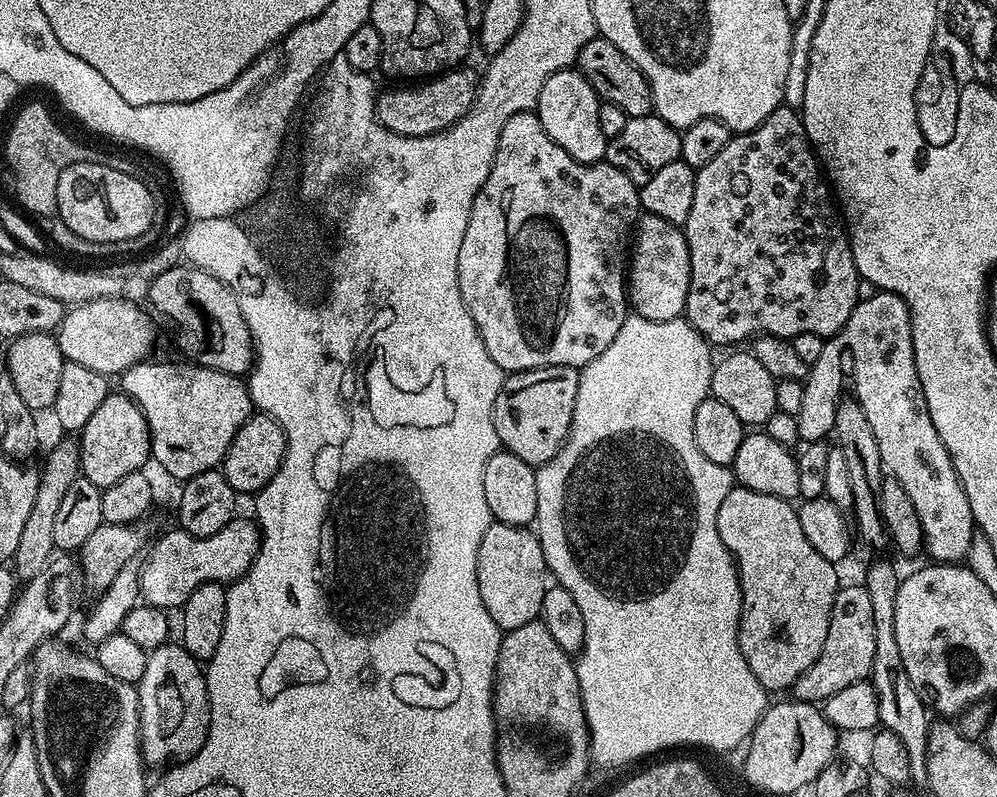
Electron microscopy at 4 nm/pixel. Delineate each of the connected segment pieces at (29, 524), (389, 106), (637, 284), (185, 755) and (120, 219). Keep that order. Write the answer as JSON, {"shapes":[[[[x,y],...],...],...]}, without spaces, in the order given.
{"shapes":[[[[64,438],[60,440],[48,452],[48,458],[39,473],[39,486],[37,497],[27,515],[26,526],[23,527],[22,538],[18,541],[18,548],[14,557],[14,571],[16,579],[20,582],[27,582],[34,578],[36,574],[42,574],[42,570],[53,559],[57,551],[54,546],[54,521],[58,514],[58,509],[62,503],[62,497],[66,495],[66,490],[70,490],[70,485],[81,475],[80,471],[80,446],[75,439]]],[[[469,66],[449,68],[447,72],[413,83],[408,88],[392,88],[376,97],[376,117],[394,134],[429,136],[456,124],[469,110],[480,89],[480,76]]],[[[647,214],[639,217],[630,248],[630,267],[626,272],[626,295],[635,315],[647,320],[678,320],[684,316],[690,286],[690,250],[677,225]]],[[[169,642],[164,644],[160,648],[151,649],[148,661],[146,662],[146,674],[142,674],[140,683],[138,685],[138,691],[140,694],[140,751],[144,753],[145,765],[152,766],[152,764],[164,764],[167,765],[168,759],[172,759],[172,762],[183,762],[194,758],[194,754],[198,754],[198,750],[202,750],[202,746],[206,742],[208,737],[208,731],[210,730],[210,706],[208,705],[208,687],[204,681],[205,669],[202,667],[201,661],[195,660],[195,658],[188,653],[184,647],[179,643]]],[[[80,158],[65,163],[58,178],[56,215],[79,237],[90,242],[122,242],[137,238],[154,223],[157,219],[156,200],[138,177],[108,164],[95,164]]]]}

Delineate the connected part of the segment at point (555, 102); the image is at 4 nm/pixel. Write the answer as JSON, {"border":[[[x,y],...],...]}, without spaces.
{"border":[[[565,66],[546,78],[546,86],[542,86],[542,94],[538,94],[534,111],[542,122],[542,130],[546,130],[546,134],[550,134],[550,138],[570,154],[570,158],[583,164],[598,164],[604,160],[609,141],[609,137],[602,134],[602,126],[598,126],[601,103],[594,86],[586,82],[584,75],[575,67]]]}

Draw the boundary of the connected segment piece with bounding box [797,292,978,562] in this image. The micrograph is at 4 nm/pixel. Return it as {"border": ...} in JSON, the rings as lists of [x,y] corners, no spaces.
{"border":[[[889,292],[881,295],[878,302],[857,303],[850,318],[845,322],[843,330],[825,339],[821,355],[816,362],[809,365],[808,375],[802,382],[802,410],[797,416],[799,439],[803,443],[819,443],[827,439],[834,429],[835,416],[840,403],[840,396],[838,396],[840,384],[844,382],[838,370],[838,356],[842,348],[848,348],[850,354],[854,354],[854,374],[850,378],[850,384],[856,387],[854,400],[862,413],[866,414],[866,419],[874,430],[883,471],[898,482],[902,482],[902,490],[910,494],[910,502],[914,502],[914,510],[918,510],[918,522],[922,522],[924,531],[923,551],[929,552],[932,555],[929,557],[936,562],[963,561],[970,550],[972,537],[977,535],[978,529],[972,518],[966,490],[962,490],[950,454],[946,446],[942,446],[942,438],[938,438],[938,430],[934,430],[934,422],[930,422],[930,410],[926,406],[926,398],[922,394],[922,382],[918,378],[918,370],[914,362],[912,319],[906,302],[901,296]]]}

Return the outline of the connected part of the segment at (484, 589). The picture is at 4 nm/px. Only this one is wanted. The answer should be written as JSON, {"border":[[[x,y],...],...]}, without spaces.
{"border":[[[491,523],[486,534],[482,534],[482,546],[478,546],[476,559],[478,574],[478,594],[482,594],[482,602],[490,614],[490,618],[502,630],[526,626],[526,622],[537,619],[542,610],[542,598],[546,598],[546,590],[550,587],[550,565],[542,554],[542,546],[535,531],[527,527],[515,528],[509,524]]]}

